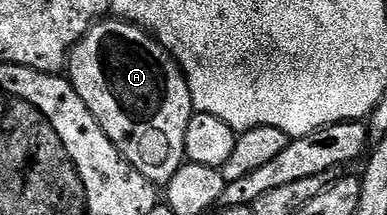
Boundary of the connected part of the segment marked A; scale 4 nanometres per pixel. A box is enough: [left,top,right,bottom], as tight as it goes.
[68,18,196,185]

